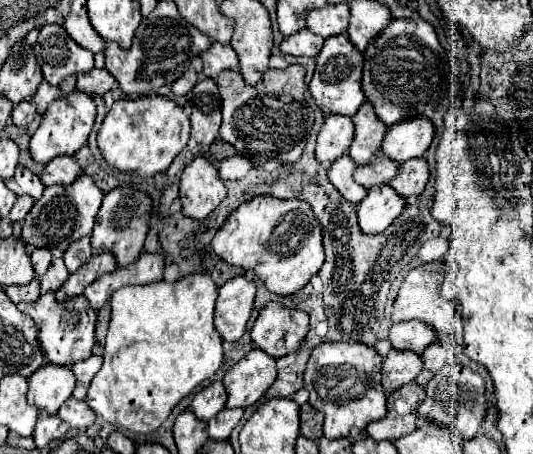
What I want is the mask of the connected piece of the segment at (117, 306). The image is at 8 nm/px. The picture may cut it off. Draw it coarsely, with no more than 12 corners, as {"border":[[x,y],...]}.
{"border":[[208,273],[112,299],[86,403],[150,435],[222,365]]}

